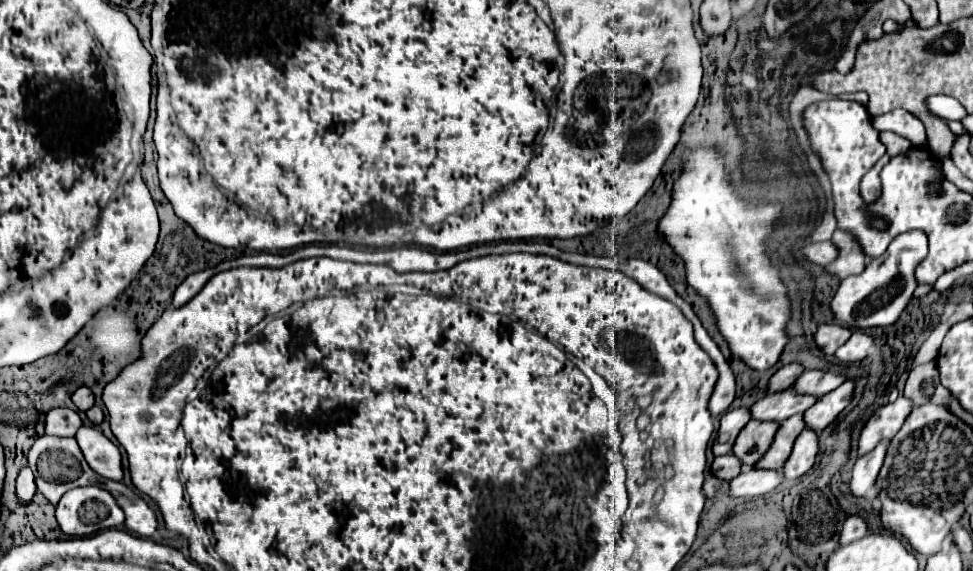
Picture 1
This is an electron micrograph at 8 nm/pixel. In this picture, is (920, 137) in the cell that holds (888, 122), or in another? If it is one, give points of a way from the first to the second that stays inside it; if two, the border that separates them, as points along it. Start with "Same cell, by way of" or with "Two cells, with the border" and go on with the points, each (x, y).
Same cell, by way of (904, 131)

